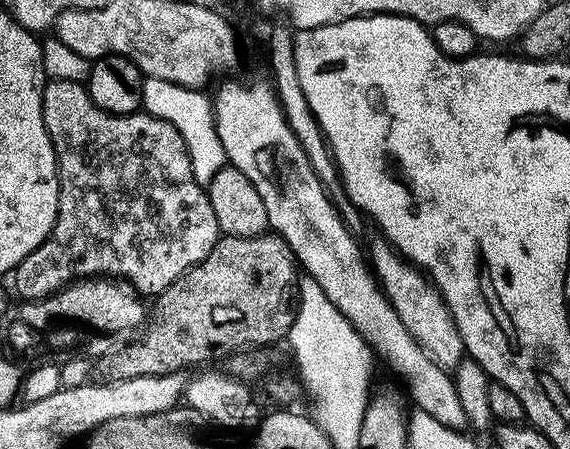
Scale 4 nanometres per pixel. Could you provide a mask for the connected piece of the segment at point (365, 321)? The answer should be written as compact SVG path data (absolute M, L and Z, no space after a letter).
M263 78L252 82L223 82L213 94L215 127L228 163L249 176L265 204L268 227L292 249L302 273L321 284L321 292L337 304L341 316L353 324L372 351L379 350L380 356L395 369L396 376L407 385L405 394L414 409L429 412L433 420L441 420L446 427L463 430L467 421L454 377L433 364L421 344L417 344L405 324L401 324L401 316L397 316L393 304L383 295L382 286L365 261L364 251L363 254L359 251L354 236L335 211L327 195L328 187L315 175L301 144L297 144L297 136L293 136L285 120L272 83Z

